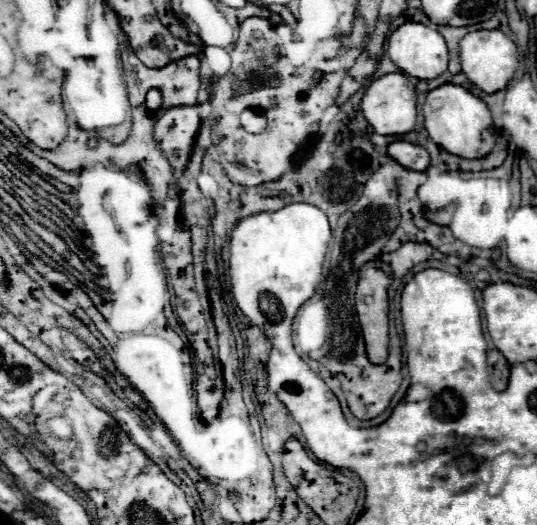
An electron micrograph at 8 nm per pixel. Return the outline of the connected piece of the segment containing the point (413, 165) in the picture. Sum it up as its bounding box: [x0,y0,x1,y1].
[388,141,430,171]

